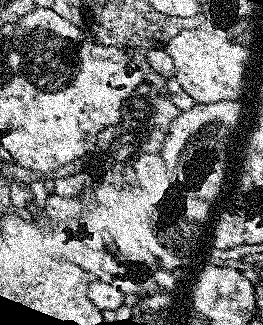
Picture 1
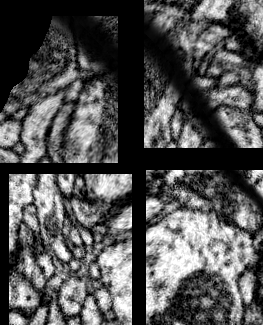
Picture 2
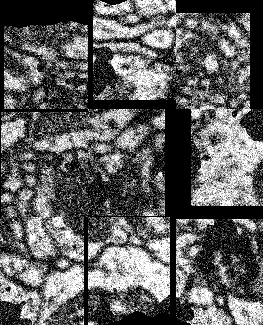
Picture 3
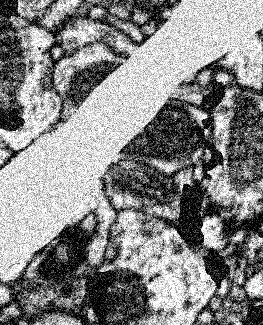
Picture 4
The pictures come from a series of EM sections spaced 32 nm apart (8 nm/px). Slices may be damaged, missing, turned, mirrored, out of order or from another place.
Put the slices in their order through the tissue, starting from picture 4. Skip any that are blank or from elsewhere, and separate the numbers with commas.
4, 3, 2, 1

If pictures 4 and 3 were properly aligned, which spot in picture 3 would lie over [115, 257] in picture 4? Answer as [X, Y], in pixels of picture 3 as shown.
[247, 201]

